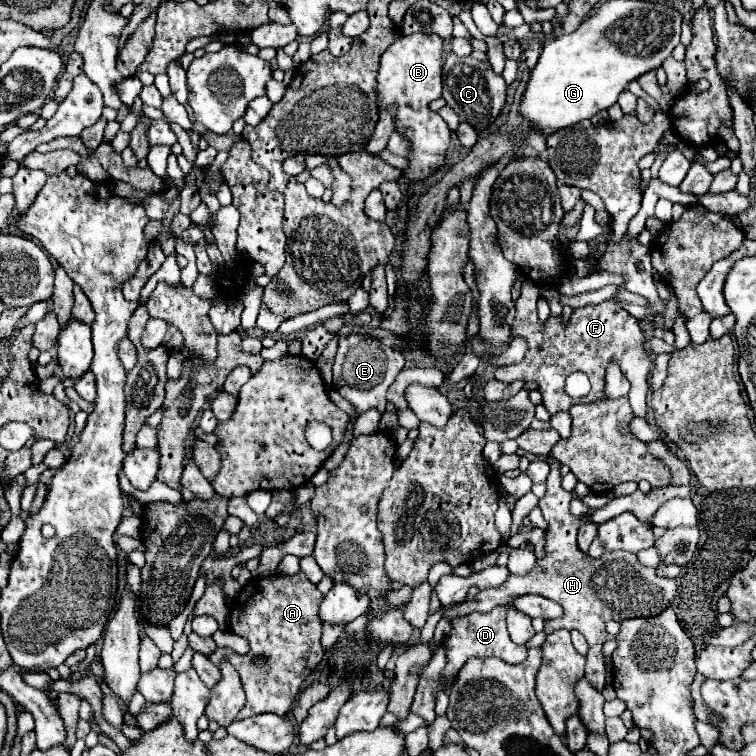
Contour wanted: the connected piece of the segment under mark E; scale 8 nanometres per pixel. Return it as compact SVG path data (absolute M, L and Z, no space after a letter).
M348 334L348 336L340 338L338 354L336 354L336 360L334 360L334 370L332 370L334 388L354 408L354 414L350 416L350 422L348 422L348 428L346 428L346 434L344 434L344 442L352 440L352 428L354 428L356 416L360 416L362 412L372 410L372 408L376 408L378 412L384 412L384 408L386 408L386 390L394 382L396 374L402 368L404 368L402 352L380 344L378 340L374 340L368 334Z

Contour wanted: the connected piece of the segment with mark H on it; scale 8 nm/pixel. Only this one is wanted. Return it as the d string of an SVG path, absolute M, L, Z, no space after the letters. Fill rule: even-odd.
M548 454L550 464L550 476L548 476L548 490L544 498L538 500L538 506L544 508L542 516L548 522L546 532L546 556L536 562L536 566L524 574L524 576L508 576L508 580L498 588L484 588L476 594L474 600L464 600L460 604L442 608L442 618L458 618L468 616L472 612L490 612L494 606L510 606L512 598L520 594L538 594L546 596L554 602L558 602L564 610L562 618L546 620L544 632L550 634L554 630L566 628L566 630L578 630L584 634L588 642L588 658L586 658L586 678L596 686L596 690L602 690L606 684L605 659L602 656L602 644L606 640L604 624L608 620L622 622L624 618L650 618L660 612L664 612L676 594L676 580L664 578L656 574L656 568L642 566L632 552L616 552L612 562L594 560L588 554L584 554L576 546L576 532L580 528L580 520L570 514L570 500L572 494L562 490L560 486L560 462ZM600 574L600 576L598 576Z

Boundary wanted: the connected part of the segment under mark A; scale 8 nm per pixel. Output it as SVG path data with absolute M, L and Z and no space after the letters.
M304 572L294 576L272 574L266 578L252 578L240 590L238 598L234 598L228 630L244 636L250 644L250 652L242 656L234 650L220 648L210 656L210 660L216 664L228 660L240 674L242 688L246 692L246 704L236 720L264 712L286 716L294 706L304 678L324 656L324 646L320 642L322 620L318 616L322 598L324 596L320 590L308 582L308 578L304 578Z

